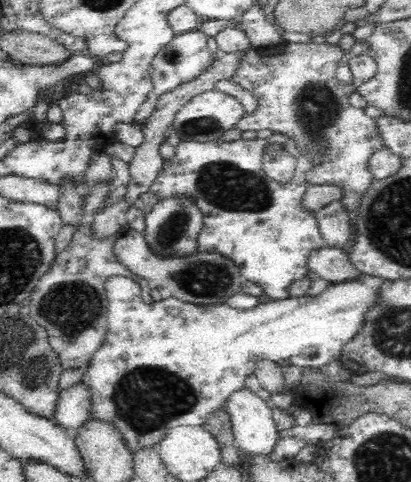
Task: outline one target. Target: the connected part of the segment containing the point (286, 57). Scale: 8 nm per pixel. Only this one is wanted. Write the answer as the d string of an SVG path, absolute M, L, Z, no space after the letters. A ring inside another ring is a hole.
M281 42L277 45L270 46L261 46L260 48L249 48L249 51L245 53L245 57L241 59L239 63L239 67L237 67L237 71L235 75L231 77L229 80L233 81L235 84L239 84L245 90L249 91L258 101L258 105L253 113L245 113L243 115L243 119L237 123L237 128L239 128L242 132L245 131L263 131L264 129L271 130L273 133L283 134L283 136L287 136L289 139L292 139L294 143L297 144L297 147L309 157L309 160L312 160L312 167L309 168L305 172L306 180L309 185L327 185L327 184L337 184L343 186L345 188L345 198L342 200L347 207L350 208L349 214L351 214L351 220L353 220L353 233L351 233L351 239L349 239L347 245L343 247L343 250L347 252L350 250L350 245L353 243L354 238L354 223L356 221L356 217L358 216L358 201L361 198L362 193L374 182L373 174L371 174L371 170L369 170L369 159L373 157L373 153L377 153L379 149L385 146L385 140L383 140L383 133L381 133L380 127L378 127L377 120L375 118L369 117L363 108L357 108L351 105L351 101L349 101L349 97L353 95L353 93L357 93L357 85L353 85L353 82L345 83L341 82L339 78L337 78L336 73L338 69L338 65L340 59L344 56L345 51L343 51L343 47L339 45L339 43L290 43L290 42Z

